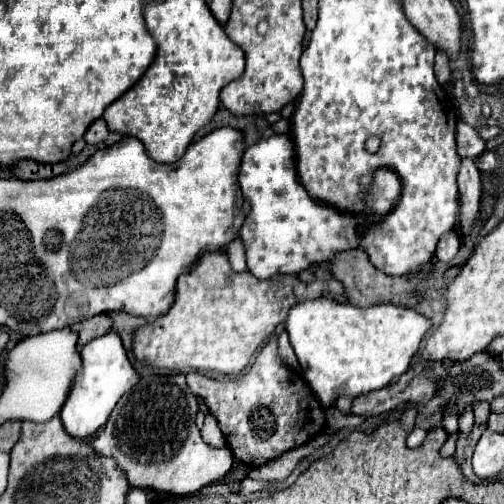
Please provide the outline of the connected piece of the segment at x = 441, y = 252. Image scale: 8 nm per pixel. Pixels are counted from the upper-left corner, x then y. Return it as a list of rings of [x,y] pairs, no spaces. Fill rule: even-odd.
[[[457,231],[445,233],[445,235],[439,239],[435,257],[437,257],[439,261],[451,261],[451,259],[457,255],[459,247],[461,247],[461,237],[459,237],[459,233],[457,233]]]

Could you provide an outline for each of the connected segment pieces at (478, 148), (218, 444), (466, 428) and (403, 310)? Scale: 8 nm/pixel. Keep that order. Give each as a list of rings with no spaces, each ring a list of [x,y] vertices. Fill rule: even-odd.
[[[467,123],[457,125],[457,155],[477,159],[485,151],[485,141]]]
[[[207,413],[207,417],[205,417],[205,425],[201,429],[201,435],[203,435],[203,441],[207,441],[209,447],[213,447],[213,449],[223,449],[225,447],[223,433],[217,425],[217,419],[211,413]]]
[[[467,405],[467,409],[459,417],[459,433],[467,435],[471,431],[471,427],[473,427],[473,409],[471,409],[471,405]]]
[[[329,297],[301,301],[289,311],[285,329],[303,369],[303,375],[323,407],[329,407],[341,395],[359,397],[363,393],[387,387],[393,377],[409,369],[423,335],[433,321],[415,309],[397,305],[377,305],[369,309],[339,303]]]

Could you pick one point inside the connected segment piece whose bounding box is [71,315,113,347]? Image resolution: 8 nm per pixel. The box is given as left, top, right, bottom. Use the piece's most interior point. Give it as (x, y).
(96, 326)

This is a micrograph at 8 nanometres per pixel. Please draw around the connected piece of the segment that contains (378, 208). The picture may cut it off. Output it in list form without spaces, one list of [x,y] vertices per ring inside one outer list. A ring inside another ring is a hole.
[[[289,133],[273,135],[247,147],[239,169],[239,185],[243,195],[251,201],[251,213],[239,235],[247,249],[247,269],[257,279],[269,279],[279,273],[293,275],[309,269],[313,263],[331,263],[337,253],[355,249],[359,245],[361,227],[381,221],[401,195],[397,173],[391,169],[377,169],[367,189],[367,207],[363,213],[353,215],[331,205],[319,205],[299,183],[295,147]]]

